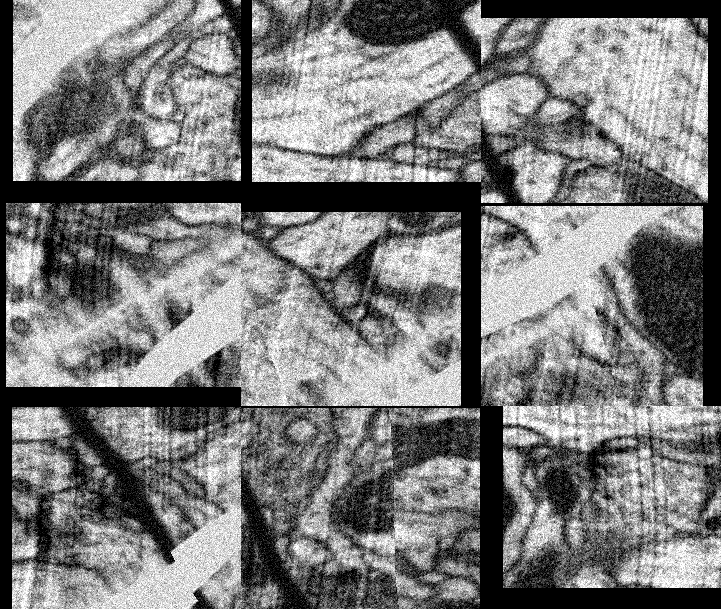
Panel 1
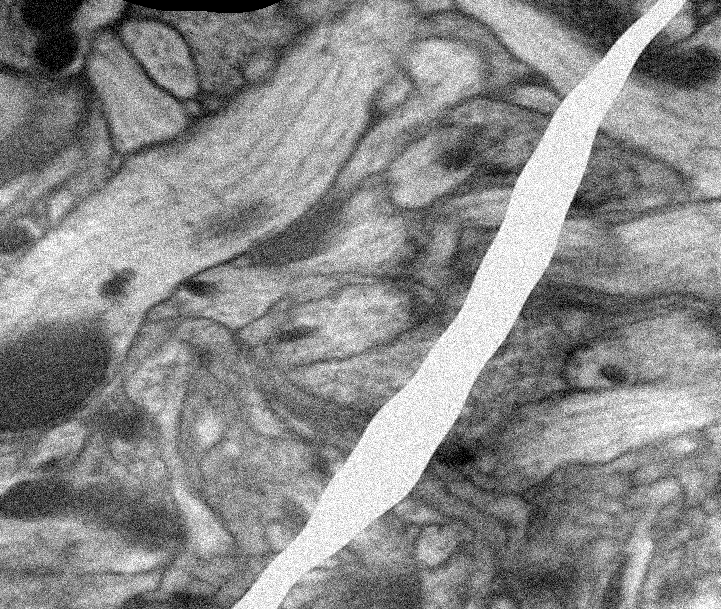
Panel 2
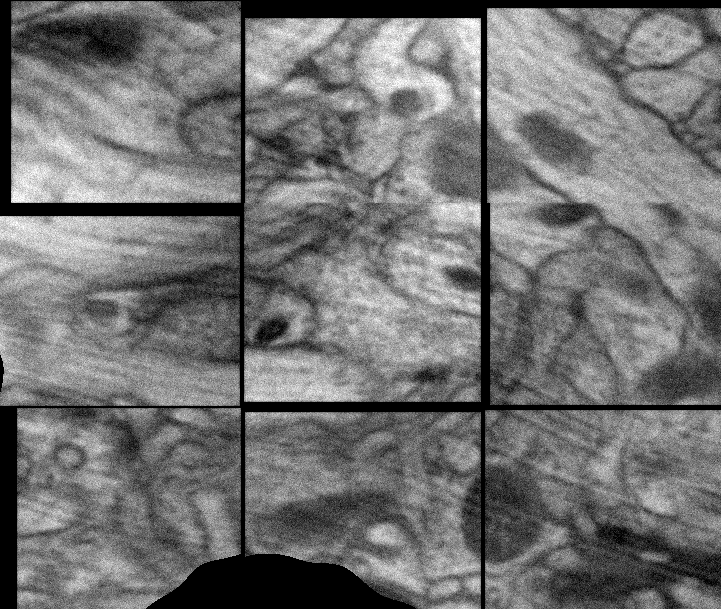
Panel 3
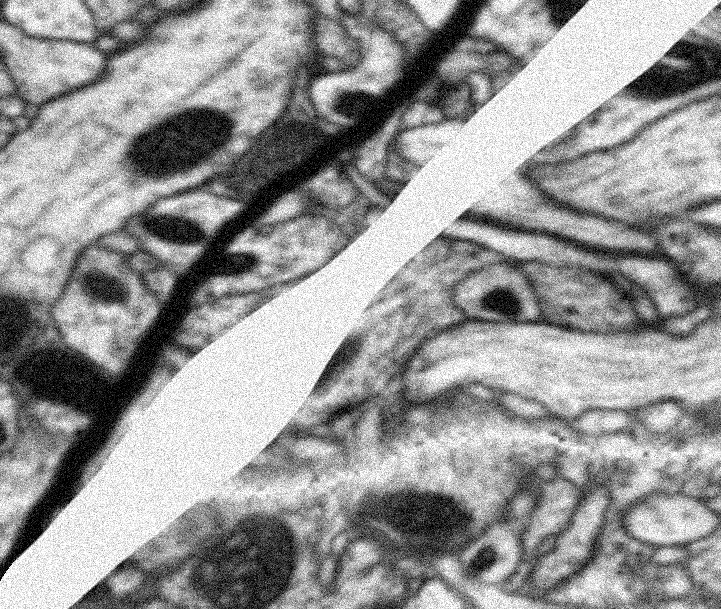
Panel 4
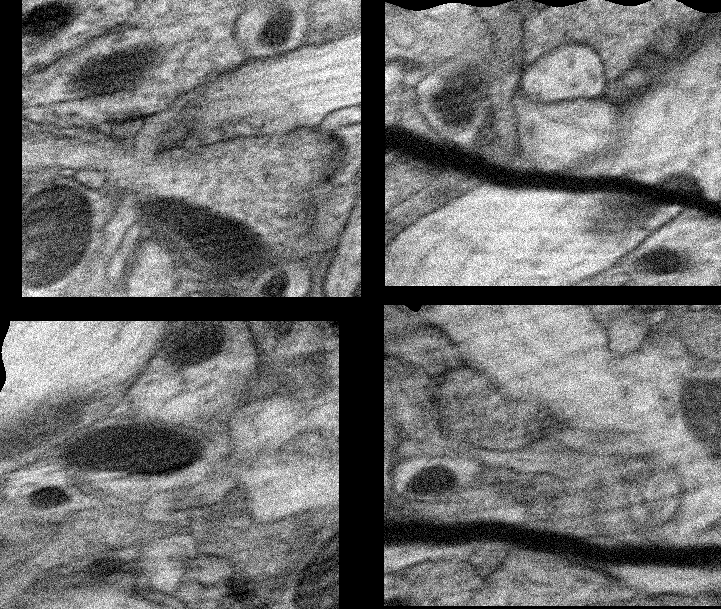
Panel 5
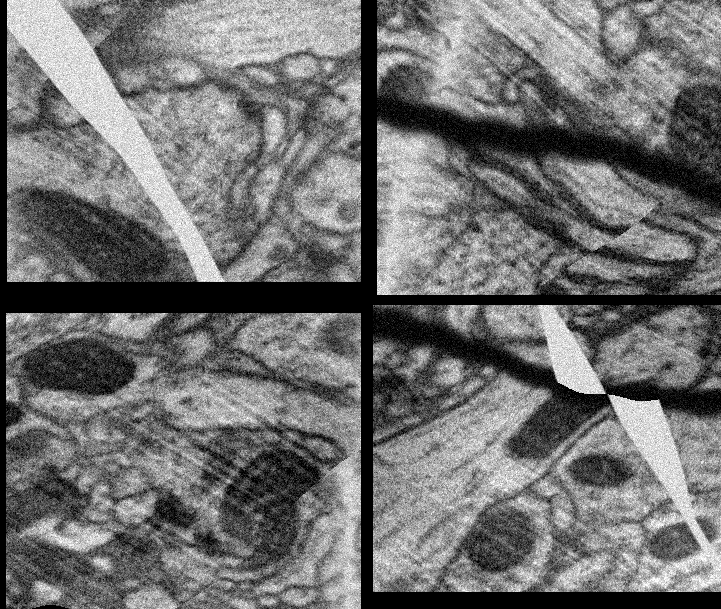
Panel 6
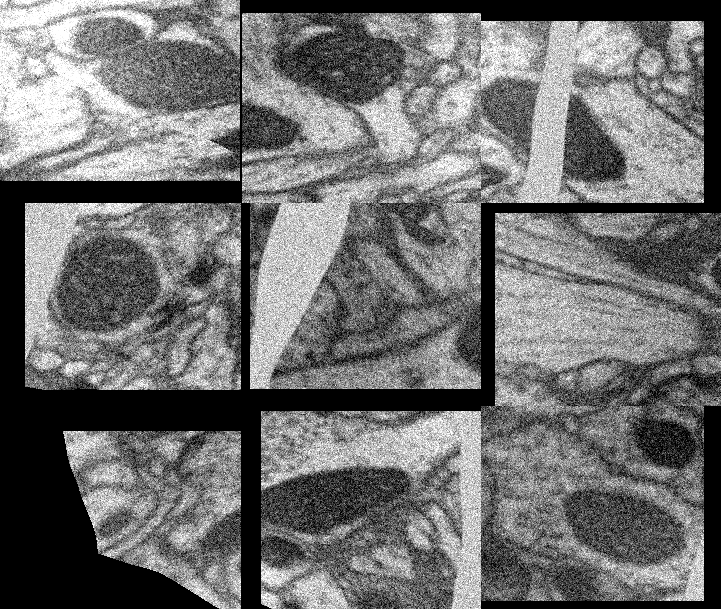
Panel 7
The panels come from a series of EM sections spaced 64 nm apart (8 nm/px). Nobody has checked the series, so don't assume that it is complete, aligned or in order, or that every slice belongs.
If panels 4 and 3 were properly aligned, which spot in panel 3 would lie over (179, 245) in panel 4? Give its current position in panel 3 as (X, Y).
(549, 227)

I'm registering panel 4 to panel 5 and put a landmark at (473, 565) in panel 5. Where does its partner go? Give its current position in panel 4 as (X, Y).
(339, 225)

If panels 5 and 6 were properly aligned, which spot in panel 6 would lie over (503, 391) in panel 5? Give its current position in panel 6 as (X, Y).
(482, 28)

